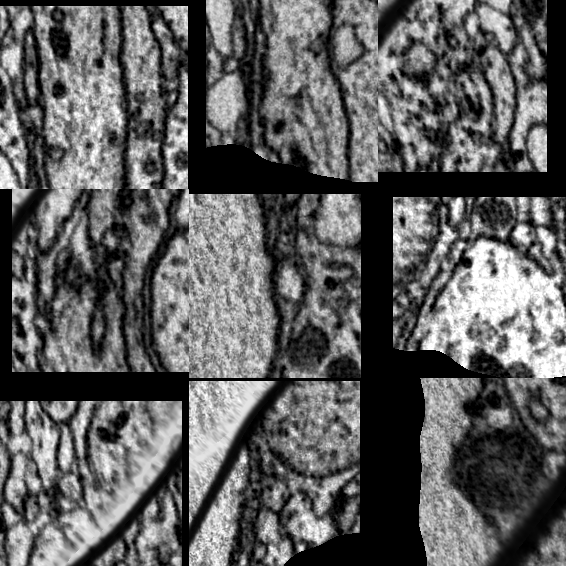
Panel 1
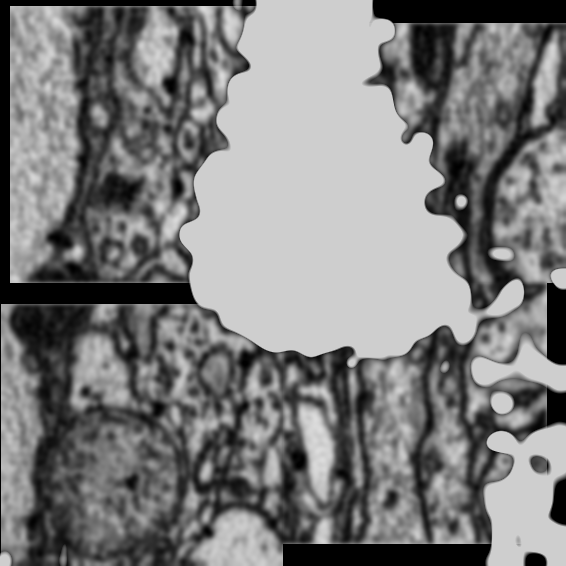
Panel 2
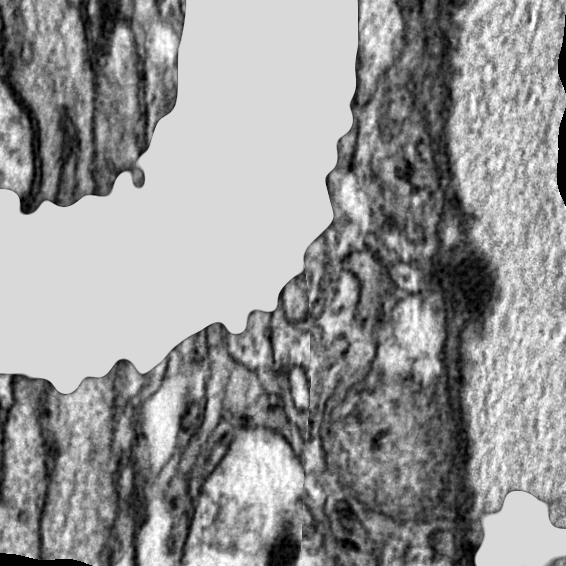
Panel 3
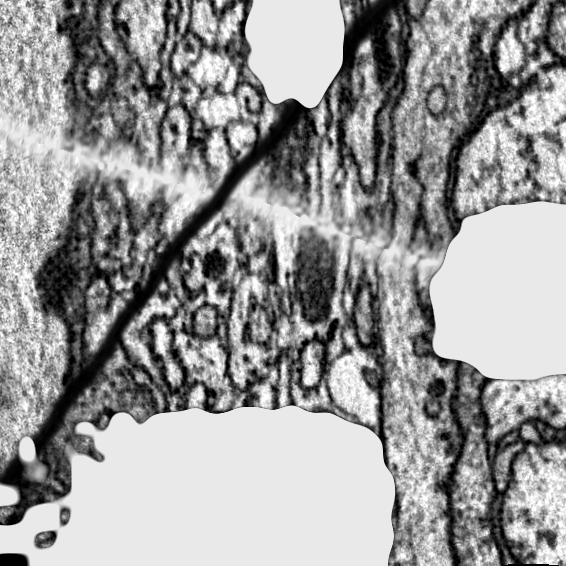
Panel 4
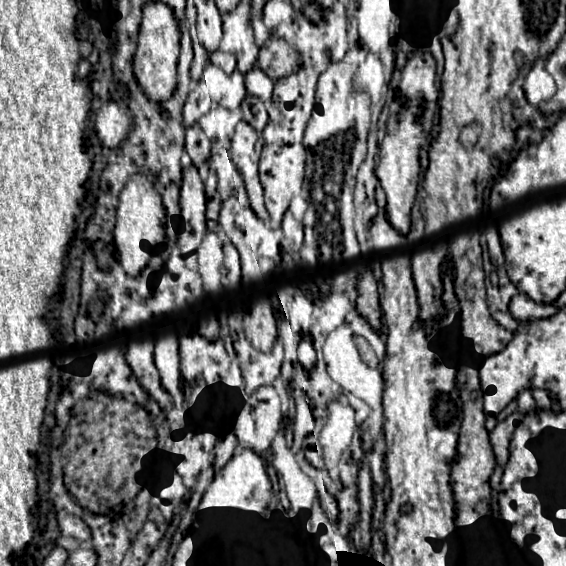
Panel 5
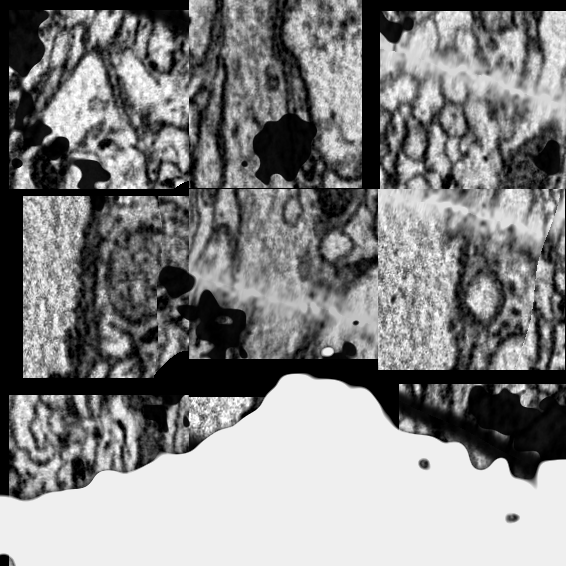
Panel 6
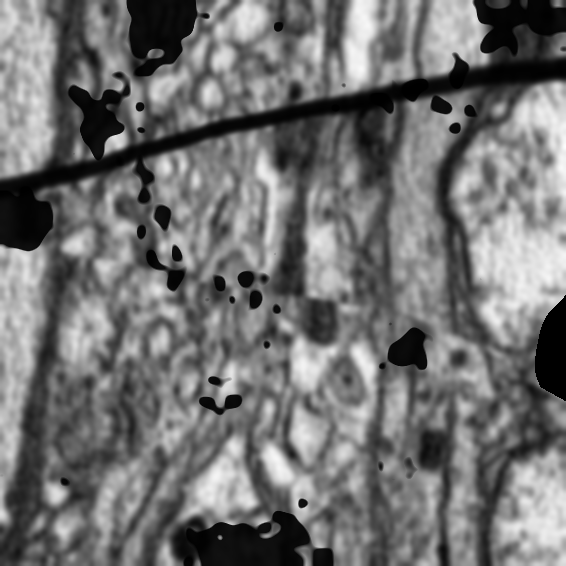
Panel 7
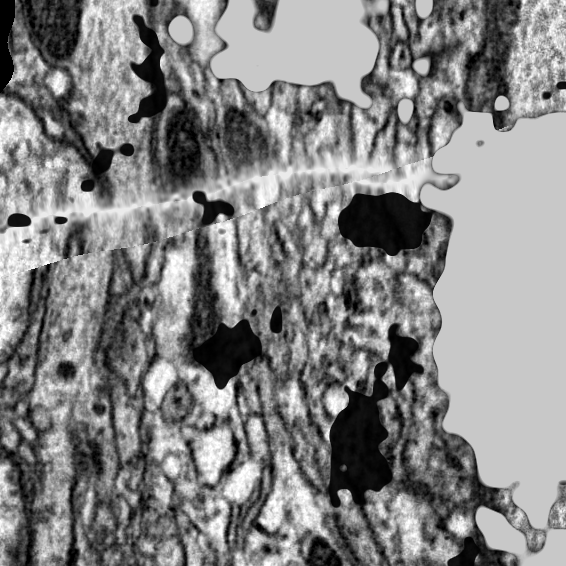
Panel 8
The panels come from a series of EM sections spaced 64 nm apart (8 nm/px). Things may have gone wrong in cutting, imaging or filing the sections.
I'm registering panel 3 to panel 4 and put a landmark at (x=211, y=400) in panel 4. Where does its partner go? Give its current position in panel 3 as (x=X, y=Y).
(x=284, y=382)

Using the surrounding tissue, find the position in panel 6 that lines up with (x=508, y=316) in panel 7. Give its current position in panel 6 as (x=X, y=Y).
(x=349, y=146)

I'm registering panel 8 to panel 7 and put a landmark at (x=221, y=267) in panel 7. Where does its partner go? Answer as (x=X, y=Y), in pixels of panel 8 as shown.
(x=277, y=299)

